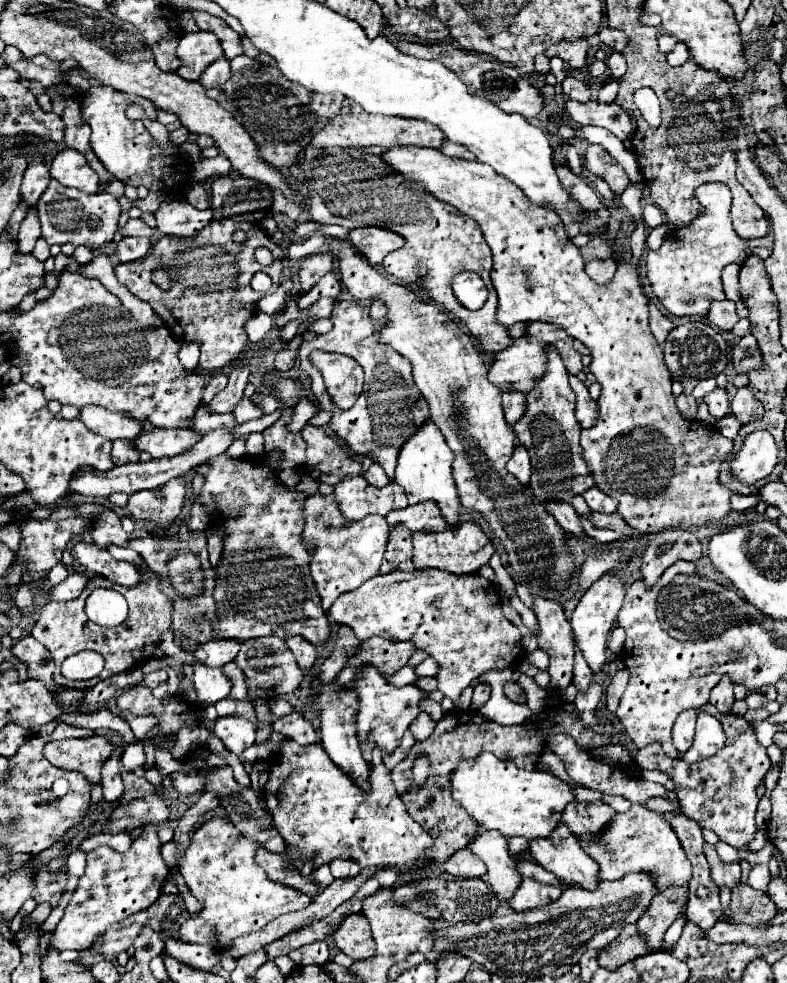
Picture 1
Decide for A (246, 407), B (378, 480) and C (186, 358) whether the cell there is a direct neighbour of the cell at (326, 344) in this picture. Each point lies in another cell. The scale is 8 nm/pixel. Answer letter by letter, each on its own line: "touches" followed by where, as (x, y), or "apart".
A: apart
B: touches (383, 470)
C: apart

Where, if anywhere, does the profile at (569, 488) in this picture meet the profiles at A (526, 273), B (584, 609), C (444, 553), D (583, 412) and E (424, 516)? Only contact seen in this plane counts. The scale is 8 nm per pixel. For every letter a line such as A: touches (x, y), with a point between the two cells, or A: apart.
A: touches (584, 459)
B: apart
C: apart
D: touches (574, 402)
E: apart

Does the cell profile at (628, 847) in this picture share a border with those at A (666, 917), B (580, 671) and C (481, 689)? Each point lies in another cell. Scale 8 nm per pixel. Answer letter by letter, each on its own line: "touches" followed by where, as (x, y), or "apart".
A: touches (672, 888)
B: apart
C: apart

